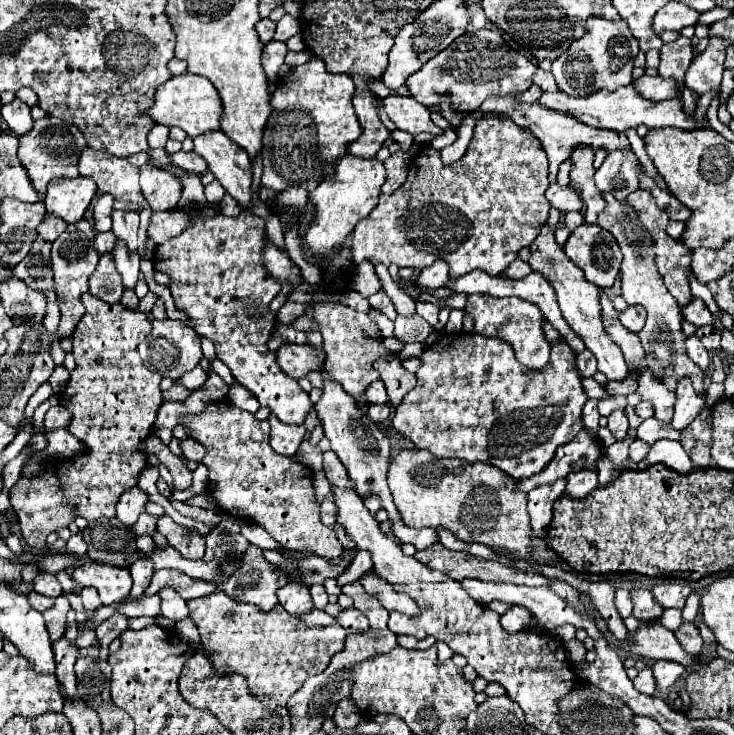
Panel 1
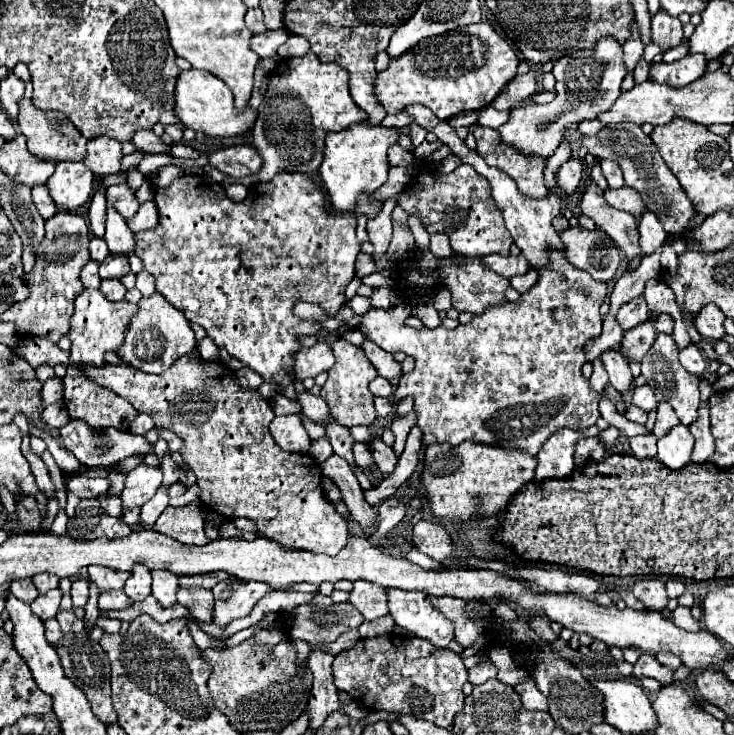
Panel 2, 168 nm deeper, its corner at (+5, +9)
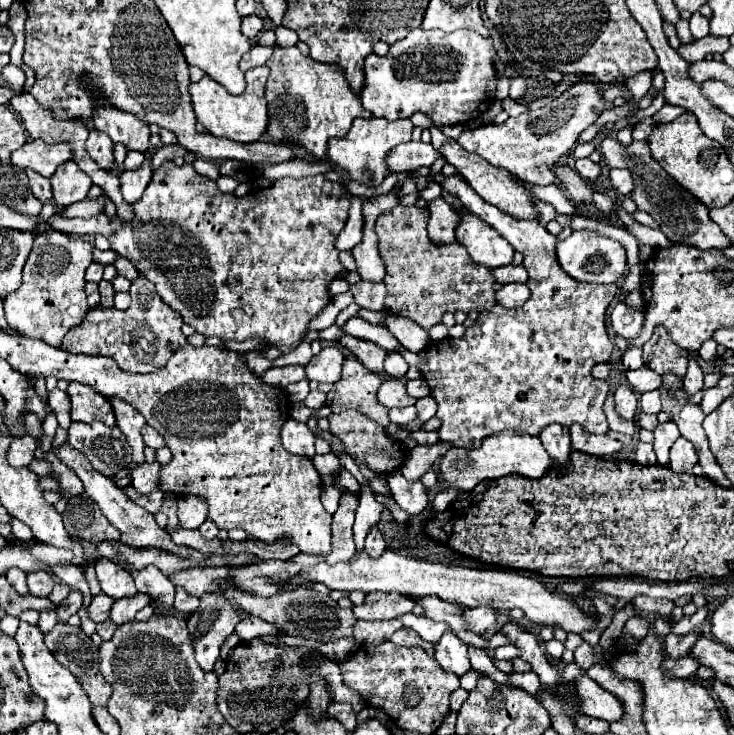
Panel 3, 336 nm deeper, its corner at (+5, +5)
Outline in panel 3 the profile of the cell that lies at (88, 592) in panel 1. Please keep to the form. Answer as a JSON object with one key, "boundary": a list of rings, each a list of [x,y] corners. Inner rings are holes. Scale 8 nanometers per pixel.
{"boundary":[[[71,590],[69,596],[57,606],[57,616],[61,622],[67,622],[77,610],[83,606],[83,594],[79,590]]]}

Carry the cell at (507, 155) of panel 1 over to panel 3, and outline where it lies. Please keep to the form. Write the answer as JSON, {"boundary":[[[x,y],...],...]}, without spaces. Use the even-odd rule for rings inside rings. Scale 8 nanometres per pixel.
{"boundary":[[[443,194],[443,198],[449,204],[453,204],[455,210],[461,214],[461,222],[457,226],[457,242],[461,242],[467,248],[469,256],[477,264],[487,264],[487,268],[499,268],[513,262],[515,250],[503,236],[499,236],[477,216],[463,210],[453,196]]]}

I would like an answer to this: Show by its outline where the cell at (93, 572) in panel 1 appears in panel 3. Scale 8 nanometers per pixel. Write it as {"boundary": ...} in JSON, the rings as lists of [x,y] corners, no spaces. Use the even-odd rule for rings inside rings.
{"boundary":[[[99,558],[95,570],[97,570],[101,590],[107,596],[119,600],[119,598],[129,598],[129,596],[137,594],[137,588],[135,588],[131,574],[127,570],[119,568],[119,564],[115,564],[113,560]]]}

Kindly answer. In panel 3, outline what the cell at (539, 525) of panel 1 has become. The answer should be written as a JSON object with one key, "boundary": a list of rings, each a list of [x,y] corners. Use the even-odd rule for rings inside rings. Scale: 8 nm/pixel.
{"boundary":[[[549,424],[547,428],[543,428],[539,438],[541,438],[545,450],[553,456],[557,466],[565,466],[569,462],[571,440],[569,440],[569,428],[567,426]]]}

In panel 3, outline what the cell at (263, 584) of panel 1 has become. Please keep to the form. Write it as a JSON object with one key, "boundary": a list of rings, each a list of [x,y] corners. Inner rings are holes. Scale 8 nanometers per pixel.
{"boundary":[[[223,594],[201,596],[199,608],[187,618],[187,628],[195,648],[195,658],[203,670],[209,672],[213,668],[221,644],[231,636],[239,620],[239,612],[233,608],[231,600],[223,598]]]}

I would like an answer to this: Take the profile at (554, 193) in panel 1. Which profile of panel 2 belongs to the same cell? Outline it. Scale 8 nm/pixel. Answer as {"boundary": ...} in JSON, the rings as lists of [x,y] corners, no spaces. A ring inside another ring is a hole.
{"boundary":[[[569,158],[565,164],[561,164],[555,172],[555,180],[557,180],[557,186],[567,192],[567,194],[573,194],[577,190],[577,184],[581,180],[581,172],[583,172],[583,164],[579,158]]]}

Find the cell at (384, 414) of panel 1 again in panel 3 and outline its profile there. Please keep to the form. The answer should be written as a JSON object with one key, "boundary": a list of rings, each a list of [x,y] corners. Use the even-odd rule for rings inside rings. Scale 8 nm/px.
{"boundary":[[[407,406],[407,408],[399,408],[399,410],[391,410],[389,412],[389,420],[393,424],[409,424],[415,418],[417,418],[415,406]]]}

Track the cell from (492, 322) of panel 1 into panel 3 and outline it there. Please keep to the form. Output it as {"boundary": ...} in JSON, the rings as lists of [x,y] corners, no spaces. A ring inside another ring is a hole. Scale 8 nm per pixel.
{"boundary":[[[399,202],[395,208],[381,212],[375,222],[379,256],[385,264],[385,310],[407,316],[425,330],[441,324],[445,312],[491,310],[495,304],[495,278],[491,270],[475,264],[459,242],[447,246],[431,244],[427,236],[427,220],[429,208],[419,208],[417,204],[403,206]]]}

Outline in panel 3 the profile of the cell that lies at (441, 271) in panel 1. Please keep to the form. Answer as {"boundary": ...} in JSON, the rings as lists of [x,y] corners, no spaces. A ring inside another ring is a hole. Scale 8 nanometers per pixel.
{"boundary":[[[435,198],[429,202],[431,218],[429,218],[429,236],[435,244],[451,244],[455,242],[455,228],[459,224],[459,214],[455,208],[443,198]]]}

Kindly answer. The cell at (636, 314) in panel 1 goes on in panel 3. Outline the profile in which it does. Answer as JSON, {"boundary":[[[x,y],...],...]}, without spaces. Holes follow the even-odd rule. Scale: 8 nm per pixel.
{"boundary":[[[619,302],[613,312],[611,312],[611,328],[617,336],[625,338],[625,340],[633,340],[635,336],[639,336],[643,326],[643,312],[635,312],[631,308],[627,308],[627,304]]]}

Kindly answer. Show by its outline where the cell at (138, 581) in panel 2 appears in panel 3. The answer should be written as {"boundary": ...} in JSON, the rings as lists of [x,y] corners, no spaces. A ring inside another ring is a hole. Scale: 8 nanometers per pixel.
{"boundary":[[[137,594],[137,596],[125,598],[125,600],[115,600],[115,604],[111,608],[111,614],[109,614],[109,620],[117,626],[125,624],[125,622],[131,622],[135,618],[135,614],[141,608],[145,608],[149,602],[151,602],[151,598],[147,594]]]}

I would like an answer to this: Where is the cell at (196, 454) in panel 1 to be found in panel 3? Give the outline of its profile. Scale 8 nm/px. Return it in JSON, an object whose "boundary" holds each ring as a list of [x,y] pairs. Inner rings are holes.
{"boundary":[[[143,426],[143,440],[145,440],[145,446],[149,446],[153,450],[165,446],[163,436],[155,428],[151,428],[151,426]]]}

